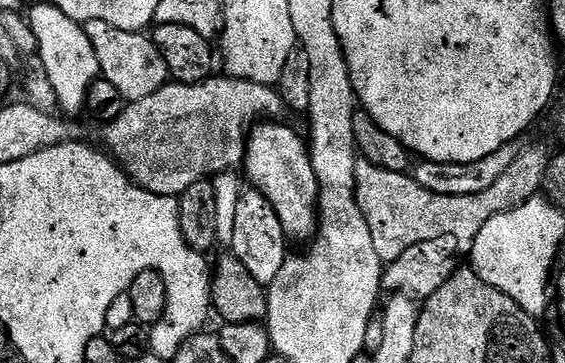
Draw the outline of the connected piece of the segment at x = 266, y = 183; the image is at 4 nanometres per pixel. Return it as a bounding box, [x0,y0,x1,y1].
[245,120,319,244]

